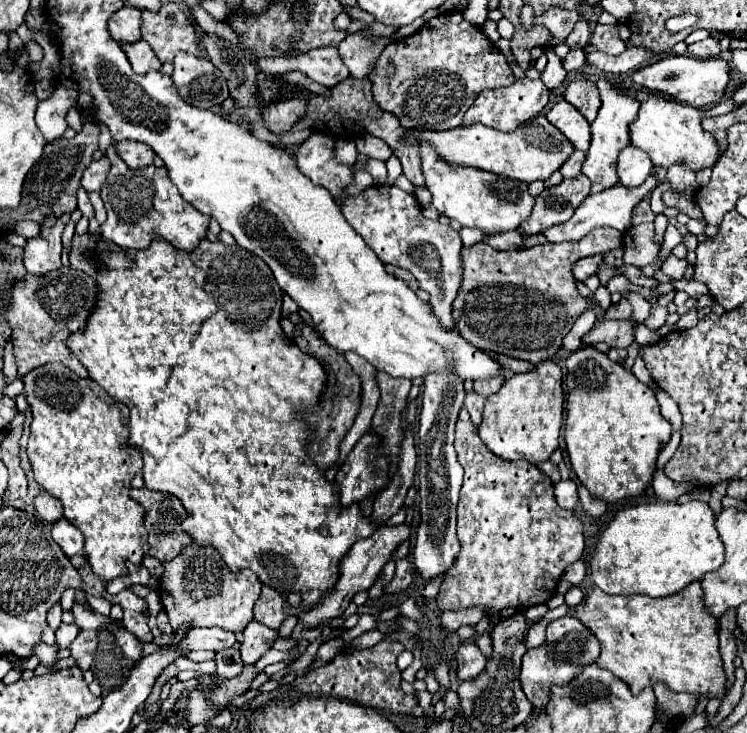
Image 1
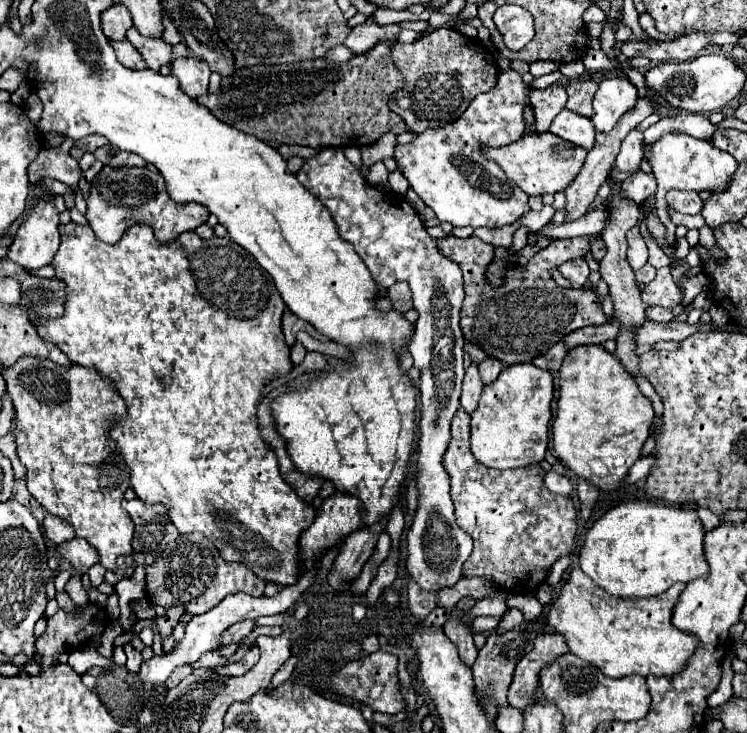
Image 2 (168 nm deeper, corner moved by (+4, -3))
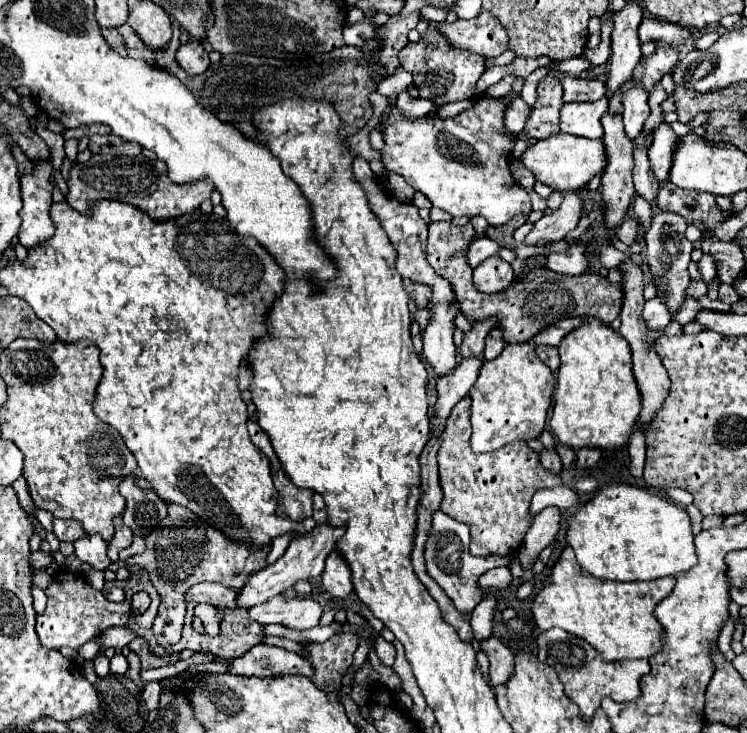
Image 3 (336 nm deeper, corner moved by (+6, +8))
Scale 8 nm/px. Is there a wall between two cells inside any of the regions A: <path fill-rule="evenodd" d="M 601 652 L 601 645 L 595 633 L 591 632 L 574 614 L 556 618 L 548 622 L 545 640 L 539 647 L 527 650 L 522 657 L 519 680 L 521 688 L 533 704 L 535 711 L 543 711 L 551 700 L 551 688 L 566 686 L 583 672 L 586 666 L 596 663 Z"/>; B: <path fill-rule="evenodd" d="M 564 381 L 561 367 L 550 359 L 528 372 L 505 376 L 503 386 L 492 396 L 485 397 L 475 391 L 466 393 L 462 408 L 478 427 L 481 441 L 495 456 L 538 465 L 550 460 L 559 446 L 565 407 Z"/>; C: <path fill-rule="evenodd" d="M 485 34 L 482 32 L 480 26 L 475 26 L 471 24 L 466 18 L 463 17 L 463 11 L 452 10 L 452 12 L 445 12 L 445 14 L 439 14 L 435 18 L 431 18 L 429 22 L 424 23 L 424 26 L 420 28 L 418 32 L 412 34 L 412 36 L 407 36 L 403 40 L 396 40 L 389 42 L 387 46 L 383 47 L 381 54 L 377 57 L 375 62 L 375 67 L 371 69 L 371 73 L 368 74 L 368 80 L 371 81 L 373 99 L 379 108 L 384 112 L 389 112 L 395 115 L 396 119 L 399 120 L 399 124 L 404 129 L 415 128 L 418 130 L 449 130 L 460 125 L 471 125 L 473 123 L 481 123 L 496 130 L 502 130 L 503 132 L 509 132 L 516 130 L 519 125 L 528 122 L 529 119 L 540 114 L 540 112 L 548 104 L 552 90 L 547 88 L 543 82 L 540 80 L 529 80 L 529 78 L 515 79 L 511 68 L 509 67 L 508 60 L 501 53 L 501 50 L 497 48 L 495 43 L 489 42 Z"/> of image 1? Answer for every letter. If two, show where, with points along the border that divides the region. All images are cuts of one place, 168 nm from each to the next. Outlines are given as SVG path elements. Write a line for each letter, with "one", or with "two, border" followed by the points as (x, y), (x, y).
A: one
B: two, border (486, 397), (481, 421), (478, 426)
C: two, border (516, 79), (503, 87), (483, 90), (466, 110), (462, 117), (462, 124)

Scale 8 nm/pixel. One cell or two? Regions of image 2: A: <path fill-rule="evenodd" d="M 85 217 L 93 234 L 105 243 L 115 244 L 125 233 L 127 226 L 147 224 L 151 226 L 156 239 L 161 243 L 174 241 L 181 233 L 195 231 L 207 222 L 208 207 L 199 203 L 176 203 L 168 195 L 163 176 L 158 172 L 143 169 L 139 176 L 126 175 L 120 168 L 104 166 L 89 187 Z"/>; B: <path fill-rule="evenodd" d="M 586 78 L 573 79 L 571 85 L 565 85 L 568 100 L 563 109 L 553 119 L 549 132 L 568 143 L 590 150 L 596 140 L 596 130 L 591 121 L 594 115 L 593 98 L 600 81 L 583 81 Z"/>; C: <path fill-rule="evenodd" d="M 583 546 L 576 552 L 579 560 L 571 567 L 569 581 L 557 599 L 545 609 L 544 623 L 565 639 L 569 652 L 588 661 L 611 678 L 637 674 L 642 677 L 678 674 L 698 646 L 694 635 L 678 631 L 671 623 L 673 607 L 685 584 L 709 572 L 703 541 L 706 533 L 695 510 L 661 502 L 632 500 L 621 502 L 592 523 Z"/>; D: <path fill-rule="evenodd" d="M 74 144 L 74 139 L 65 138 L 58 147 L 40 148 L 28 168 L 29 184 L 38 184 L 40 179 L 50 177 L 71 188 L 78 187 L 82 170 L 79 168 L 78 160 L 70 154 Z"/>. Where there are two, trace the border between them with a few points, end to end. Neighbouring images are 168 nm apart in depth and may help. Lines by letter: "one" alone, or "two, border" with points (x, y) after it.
A: one
B: two, border (566, 109), (569, 108), (590, 118)
C: two, border (576, 562), (598, 586), (615, 596), (653, 596), (675, 582), (680, 581), (684, 584)
D: one

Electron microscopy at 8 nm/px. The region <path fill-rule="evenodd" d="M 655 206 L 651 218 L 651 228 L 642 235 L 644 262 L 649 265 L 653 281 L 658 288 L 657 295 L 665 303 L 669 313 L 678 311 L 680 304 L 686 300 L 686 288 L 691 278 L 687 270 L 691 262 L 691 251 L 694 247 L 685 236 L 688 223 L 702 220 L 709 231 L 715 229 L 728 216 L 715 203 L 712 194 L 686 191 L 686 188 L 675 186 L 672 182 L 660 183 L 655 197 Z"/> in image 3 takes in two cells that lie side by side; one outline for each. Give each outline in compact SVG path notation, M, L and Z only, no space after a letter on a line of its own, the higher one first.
M672 182L660 183L659 191L653 206L658 209L675 212L688 223L702 220L709 231L715 229L728 216L715 203L712 194L686 191L686 188L675 186Z
M654 208L651 228L642 235L644 262L649 265L653 281L658 288L657 295L665 303L669 313L678 311L680 304L686 300L686 288L691 278L687 270L691 262L691 251L694 247L685 236L688 222L675 212Z

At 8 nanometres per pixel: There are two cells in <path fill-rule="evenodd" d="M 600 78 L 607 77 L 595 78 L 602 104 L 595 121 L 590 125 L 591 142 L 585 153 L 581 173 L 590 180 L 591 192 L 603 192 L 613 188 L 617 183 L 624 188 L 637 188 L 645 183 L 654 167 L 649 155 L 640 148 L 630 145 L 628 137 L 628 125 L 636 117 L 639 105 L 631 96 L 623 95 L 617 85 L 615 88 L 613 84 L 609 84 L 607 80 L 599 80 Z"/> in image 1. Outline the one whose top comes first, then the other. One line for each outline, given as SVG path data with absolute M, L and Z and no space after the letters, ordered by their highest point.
M607 77L595 78L602 104L595 121L590 125L591 142L581 167L581 173L591 182L591 192L603 192L603 190L613 188L617 183L620 183L619 175L617 175L619 153L626 146L630 146L628 125L630 125L639 111L639 105L635 99L632 99L631 96L623 95L617 85L615 88L613 84L609 84L607 80L599 80L600 78Z
M633 145L626 146L619 153L617 175L624 188L637 188L645 183L654 164L649 155Z

